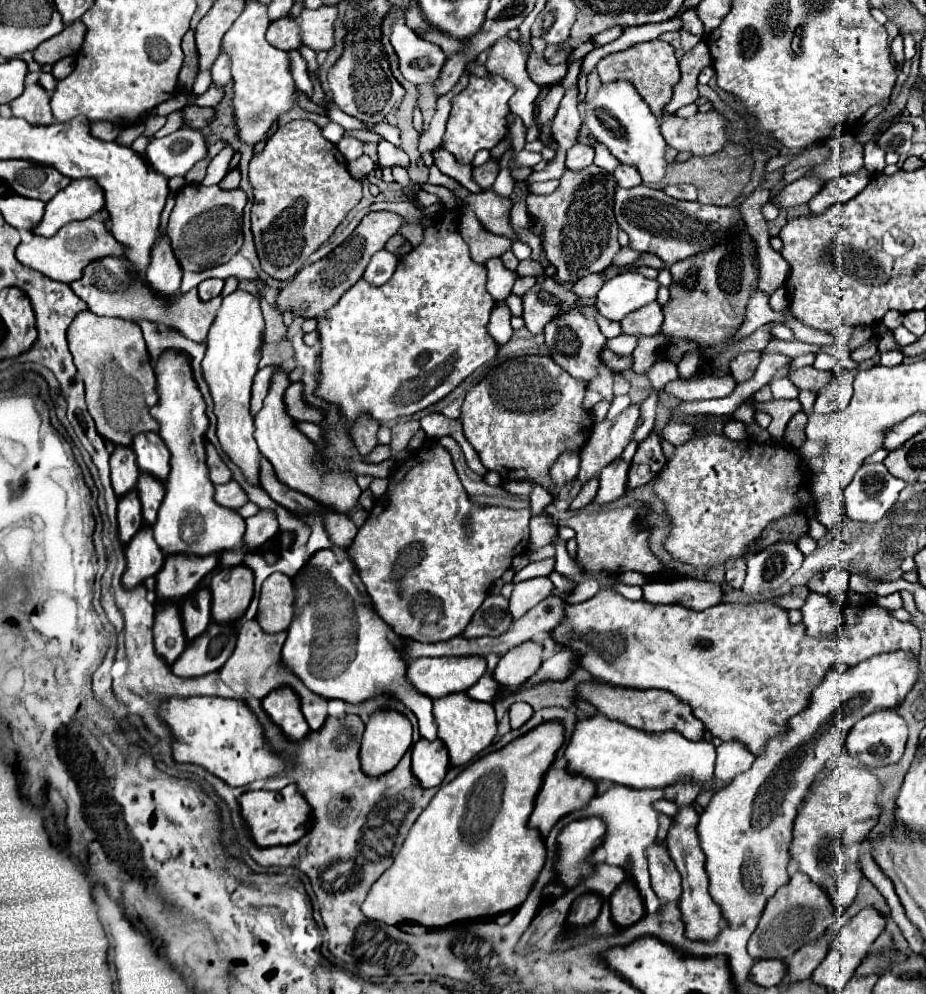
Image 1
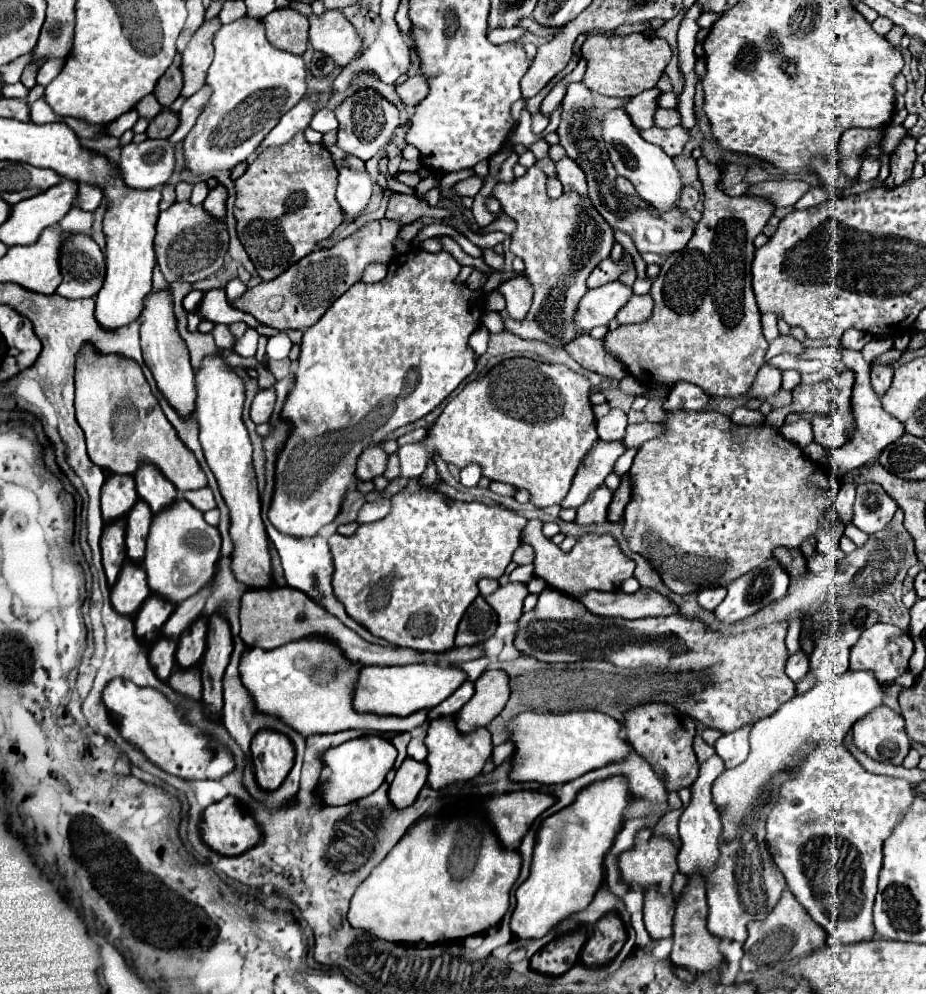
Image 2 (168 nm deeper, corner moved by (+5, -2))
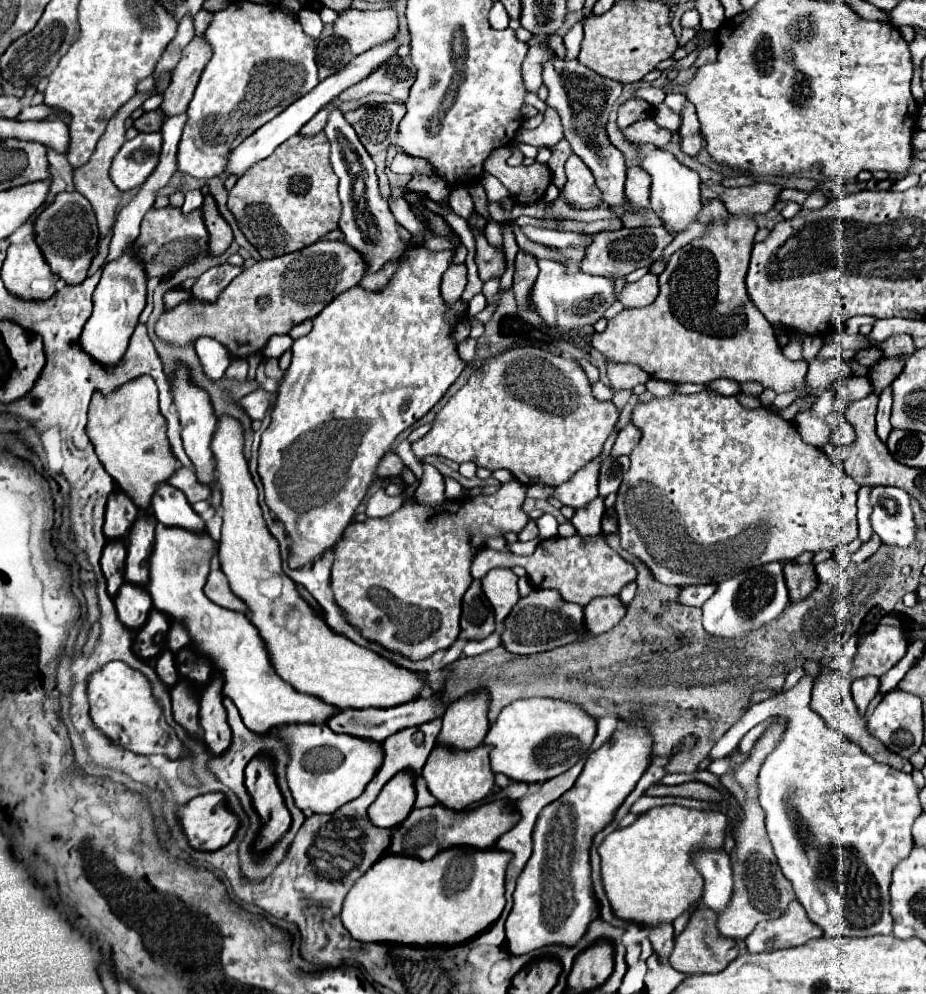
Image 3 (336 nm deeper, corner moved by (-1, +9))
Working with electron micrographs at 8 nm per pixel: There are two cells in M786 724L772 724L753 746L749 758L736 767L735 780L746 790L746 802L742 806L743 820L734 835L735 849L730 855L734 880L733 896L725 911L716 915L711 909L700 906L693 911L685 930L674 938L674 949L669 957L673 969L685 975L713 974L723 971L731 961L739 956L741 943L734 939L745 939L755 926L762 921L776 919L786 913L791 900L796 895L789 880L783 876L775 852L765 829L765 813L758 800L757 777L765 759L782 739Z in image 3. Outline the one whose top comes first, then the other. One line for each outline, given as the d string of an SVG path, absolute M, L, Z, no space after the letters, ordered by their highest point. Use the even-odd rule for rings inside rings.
M783 723L772 724L766 728L752 751L749 752L749 758L738 765L734 771L737 784L746 790L746 802L742 806L745 818L736 830L735 849L730 855L734 880L733 896L731 896L727 909L721 912L717 919L717 929L723 937L728 939L745 939L753 932L758 923L783 916L790 906L791 900L796 900L791 883L783 876L771 842L769 842L765 829L765 813L758 800L757 786L759 769L767 755L779 744L784 731L786 731L786 724Z
M702 905L693 911L685 930L674 938L674 949L668 962L673 969L685 975L719 973L739 956L741 943L723 937L717 929L717 919L716 913Z

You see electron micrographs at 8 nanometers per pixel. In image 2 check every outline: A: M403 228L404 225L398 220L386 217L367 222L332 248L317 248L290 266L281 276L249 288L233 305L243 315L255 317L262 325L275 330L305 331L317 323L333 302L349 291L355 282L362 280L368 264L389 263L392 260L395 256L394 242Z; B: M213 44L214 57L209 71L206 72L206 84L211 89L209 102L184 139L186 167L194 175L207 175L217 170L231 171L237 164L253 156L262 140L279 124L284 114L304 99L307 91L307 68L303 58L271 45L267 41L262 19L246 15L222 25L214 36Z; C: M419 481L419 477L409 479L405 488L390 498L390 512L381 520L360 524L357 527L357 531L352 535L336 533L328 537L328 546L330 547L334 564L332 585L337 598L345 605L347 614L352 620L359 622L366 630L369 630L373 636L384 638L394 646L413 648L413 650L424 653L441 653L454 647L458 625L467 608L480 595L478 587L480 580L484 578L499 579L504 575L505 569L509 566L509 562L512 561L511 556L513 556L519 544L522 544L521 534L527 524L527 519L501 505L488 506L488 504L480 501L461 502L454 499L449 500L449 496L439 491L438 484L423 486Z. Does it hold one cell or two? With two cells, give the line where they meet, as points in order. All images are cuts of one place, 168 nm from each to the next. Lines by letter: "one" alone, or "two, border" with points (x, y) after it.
A: one
B: one
C: one

